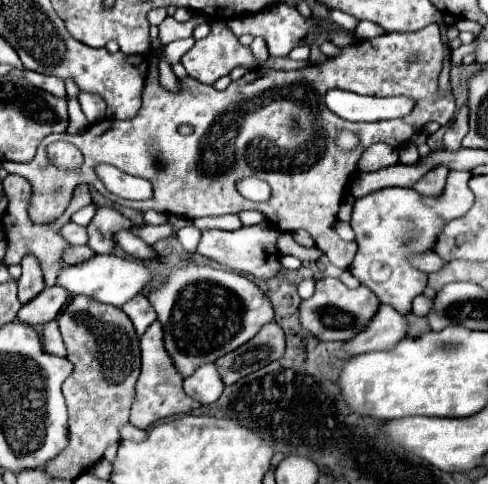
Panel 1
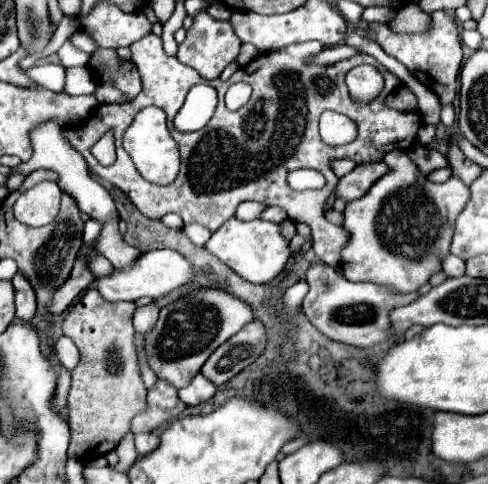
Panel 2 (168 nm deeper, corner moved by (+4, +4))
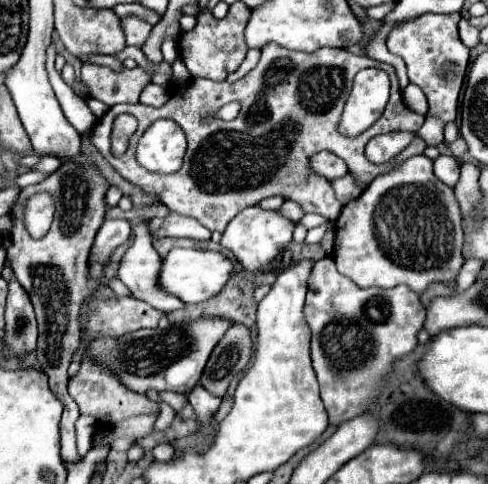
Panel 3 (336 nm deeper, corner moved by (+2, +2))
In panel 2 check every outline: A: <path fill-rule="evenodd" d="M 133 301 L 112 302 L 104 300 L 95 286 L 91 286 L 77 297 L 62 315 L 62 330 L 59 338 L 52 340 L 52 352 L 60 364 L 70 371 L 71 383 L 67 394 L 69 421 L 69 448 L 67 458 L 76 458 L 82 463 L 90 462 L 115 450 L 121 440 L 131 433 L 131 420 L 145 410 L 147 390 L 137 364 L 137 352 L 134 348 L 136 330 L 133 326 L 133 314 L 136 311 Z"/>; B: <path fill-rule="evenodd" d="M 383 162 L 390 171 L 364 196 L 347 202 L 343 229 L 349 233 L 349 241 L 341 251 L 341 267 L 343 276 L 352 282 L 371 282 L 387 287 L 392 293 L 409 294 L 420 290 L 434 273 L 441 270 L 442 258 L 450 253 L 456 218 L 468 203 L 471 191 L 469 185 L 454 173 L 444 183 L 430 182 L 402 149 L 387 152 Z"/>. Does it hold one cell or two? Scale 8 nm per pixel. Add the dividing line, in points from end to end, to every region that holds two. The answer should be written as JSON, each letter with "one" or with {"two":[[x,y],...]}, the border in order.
{"A":{"two":[[60,334],[66,335],[78,351],[77,363],[71,371]]},"B":"one"}

